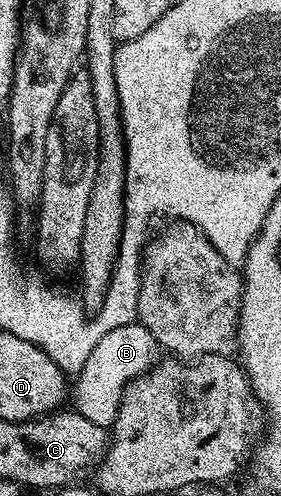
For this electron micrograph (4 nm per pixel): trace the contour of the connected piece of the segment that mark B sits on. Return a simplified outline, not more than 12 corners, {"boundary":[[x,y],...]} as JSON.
{"boundary":[[139,321],[113,326],[75,375],[74,409],[108,428],[158,358]]}

